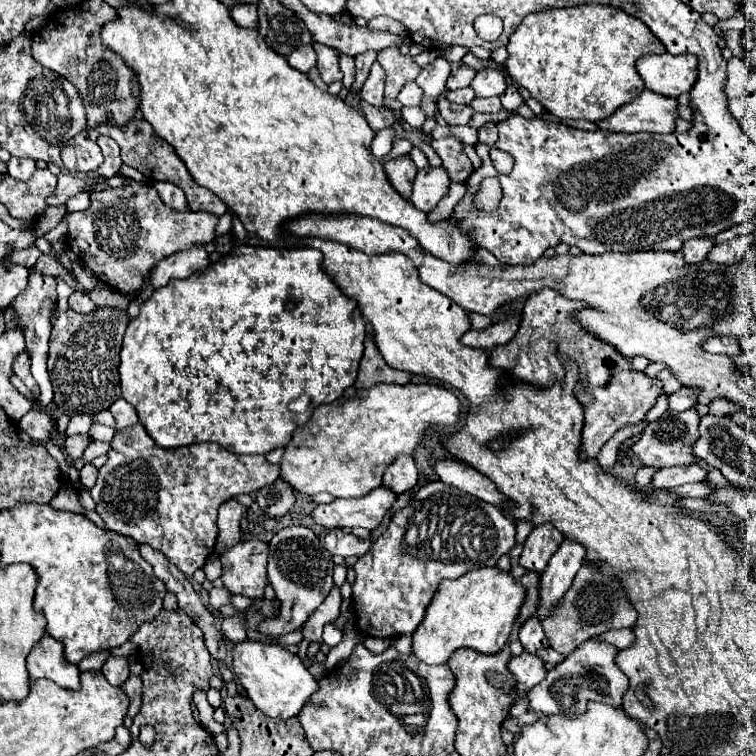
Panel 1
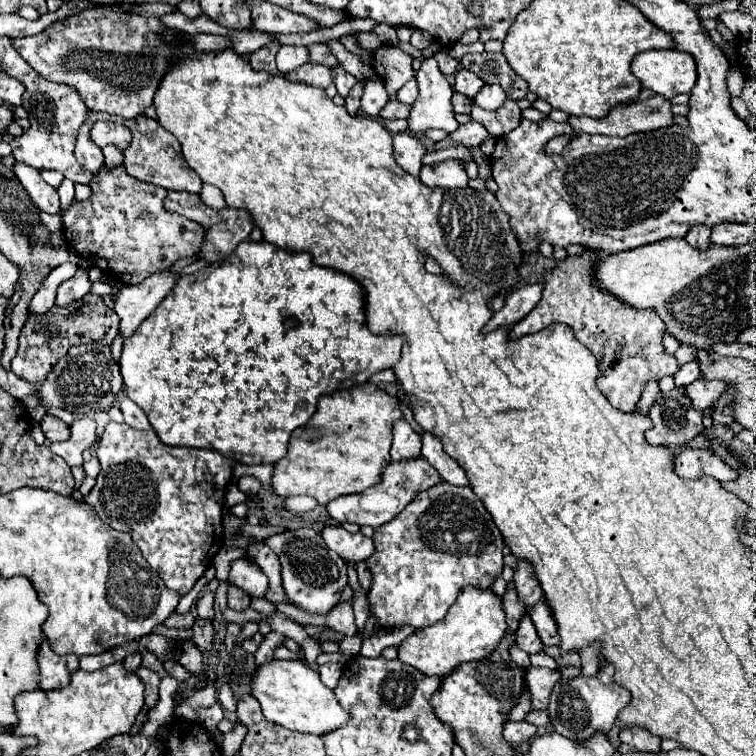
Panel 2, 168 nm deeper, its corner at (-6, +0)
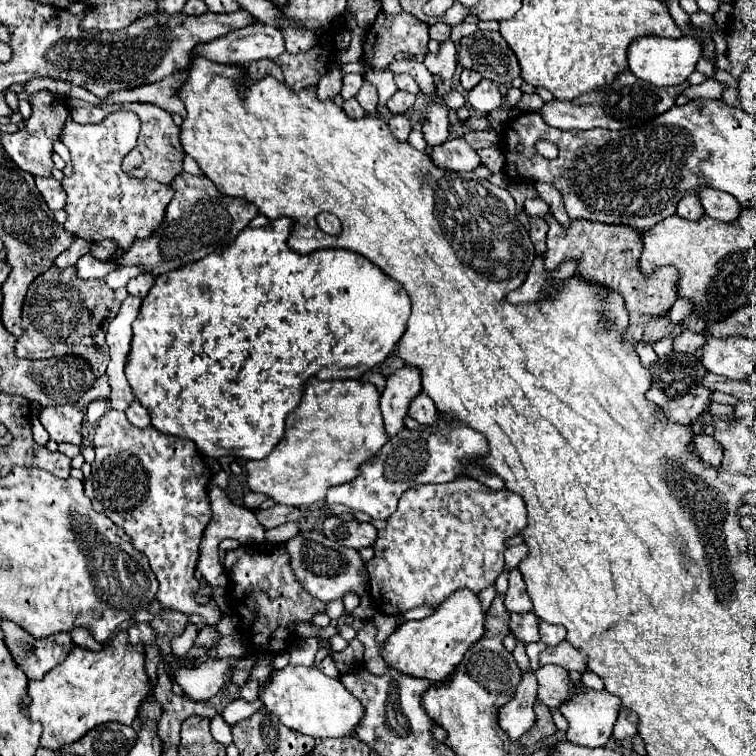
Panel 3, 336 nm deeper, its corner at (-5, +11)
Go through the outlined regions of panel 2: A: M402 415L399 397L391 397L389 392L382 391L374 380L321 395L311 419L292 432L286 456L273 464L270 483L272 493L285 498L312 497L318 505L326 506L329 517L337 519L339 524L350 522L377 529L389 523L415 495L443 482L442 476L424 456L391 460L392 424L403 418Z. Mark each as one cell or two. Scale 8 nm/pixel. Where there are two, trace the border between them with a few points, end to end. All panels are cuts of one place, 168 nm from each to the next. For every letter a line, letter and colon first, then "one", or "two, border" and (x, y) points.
A: two, border (391, 461), (383, 468), (380, 478), (376, 483), (361, 492), (332, 498), (324, 505)

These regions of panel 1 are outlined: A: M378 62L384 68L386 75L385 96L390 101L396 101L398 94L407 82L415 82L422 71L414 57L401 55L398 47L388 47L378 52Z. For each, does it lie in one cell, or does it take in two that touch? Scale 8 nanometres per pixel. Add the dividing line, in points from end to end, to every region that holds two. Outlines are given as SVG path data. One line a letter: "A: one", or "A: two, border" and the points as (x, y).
A: one

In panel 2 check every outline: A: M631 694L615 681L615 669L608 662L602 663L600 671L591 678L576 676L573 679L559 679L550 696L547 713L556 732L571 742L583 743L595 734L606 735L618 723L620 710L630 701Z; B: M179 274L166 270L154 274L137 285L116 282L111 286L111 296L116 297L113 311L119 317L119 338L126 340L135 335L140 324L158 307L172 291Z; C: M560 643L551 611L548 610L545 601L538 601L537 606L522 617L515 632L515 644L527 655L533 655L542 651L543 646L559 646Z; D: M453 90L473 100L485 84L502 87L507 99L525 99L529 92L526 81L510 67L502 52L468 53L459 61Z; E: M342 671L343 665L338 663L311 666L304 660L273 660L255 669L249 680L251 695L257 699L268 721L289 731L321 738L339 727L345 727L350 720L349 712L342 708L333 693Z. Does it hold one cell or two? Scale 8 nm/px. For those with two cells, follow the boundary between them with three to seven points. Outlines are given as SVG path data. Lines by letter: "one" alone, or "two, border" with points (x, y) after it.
A: one
B: one
C: two, border (529, 614), (529, 619), (543, 645)
D: two, border (460, 67), (471, 70), (485, 83)
E: two, border (316, 666), (319, 679), (326, 686), (333, 689)

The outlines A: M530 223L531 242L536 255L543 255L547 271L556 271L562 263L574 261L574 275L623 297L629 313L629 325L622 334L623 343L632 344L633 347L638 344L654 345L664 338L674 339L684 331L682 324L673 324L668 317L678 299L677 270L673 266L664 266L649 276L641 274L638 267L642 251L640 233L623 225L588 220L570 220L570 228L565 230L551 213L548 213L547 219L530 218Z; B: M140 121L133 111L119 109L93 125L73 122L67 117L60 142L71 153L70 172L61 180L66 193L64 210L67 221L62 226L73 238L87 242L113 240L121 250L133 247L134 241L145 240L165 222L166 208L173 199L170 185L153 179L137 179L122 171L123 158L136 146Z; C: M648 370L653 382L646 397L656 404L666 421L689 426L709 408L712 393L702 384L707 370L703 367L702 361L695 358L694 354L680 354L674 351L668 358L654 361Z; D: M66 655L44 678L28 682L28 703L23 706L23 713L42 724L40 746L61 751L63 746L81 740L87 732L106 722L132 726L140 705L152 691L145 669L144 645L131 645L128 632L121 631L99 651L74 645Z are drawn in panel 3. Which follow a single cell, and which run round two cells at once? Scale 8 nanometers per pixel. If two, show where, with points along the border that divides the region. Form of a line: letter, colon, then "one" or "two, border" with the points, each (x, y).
A: two, border (546, 219), (547, 230), (543, 254)
B: one
C: one
D: one

